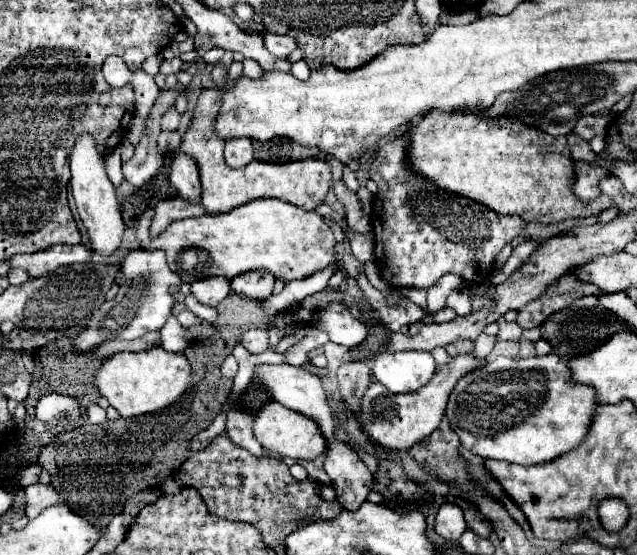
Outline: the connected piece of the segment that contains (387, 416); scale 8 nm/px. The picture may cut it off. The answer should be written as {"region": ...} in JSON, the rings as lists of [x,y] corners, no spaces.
{"region":[[[472,353],[456,355],[448,365],[438,367],[434,377],[428,381],[428,385],[424,385],[424,389],[418,389],[416,393],[394,395],[388,393],[388,389],[384,389],[382,385],[372,383],[362,399],[360,417],[364,421],[364,433],[388,449],[410,449],[414,443],[428,437],[440,425],[452,389],[464,375],[474,371],[478,365],[480,359]]]}

